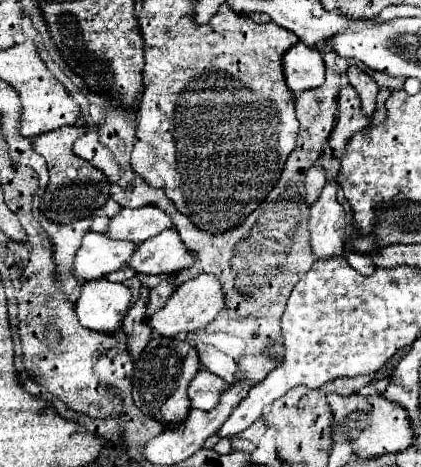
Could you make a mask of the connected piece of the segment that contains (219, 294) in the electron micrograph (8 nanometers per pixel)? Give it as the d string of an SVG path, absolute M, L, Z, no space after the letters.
M200 274L198 278L192 278L188 282L184 282L166 302L166 306L162 310L158 310L156 314L150 316L150 326L154 330L158 330L162 336L166 338L176 338L184 332L196 332L200 328L206 328L220 310L226 308L226 300L224 300L224 288L218 282L218 278L212 278L212 274Z

